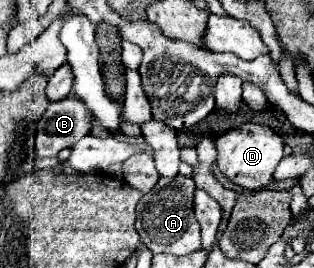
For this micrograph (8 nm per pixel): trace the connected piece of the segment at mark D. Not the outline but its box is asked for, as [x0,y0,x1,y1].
[216,123,284,189]

